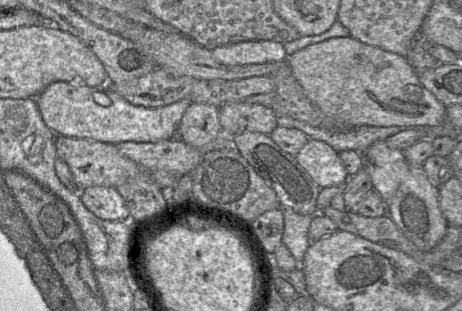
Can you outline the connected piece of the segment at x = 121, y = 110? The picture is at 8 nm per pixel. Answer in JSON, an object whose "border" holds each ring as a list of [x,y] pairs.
{"border":[[[75,81],[51,83],[34,99],[44,123],[55,134],[109,144],[156,143],[173,139],[177,137],[181,118],[191,104],[190,100],[182,99],[158,108],[135,106],[112,90],[108,83],[89,87]]]}

